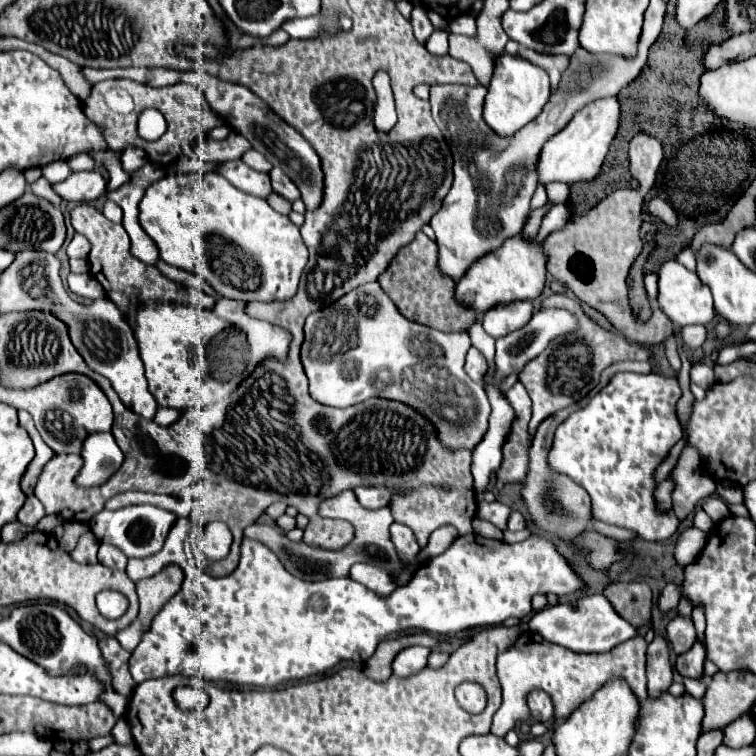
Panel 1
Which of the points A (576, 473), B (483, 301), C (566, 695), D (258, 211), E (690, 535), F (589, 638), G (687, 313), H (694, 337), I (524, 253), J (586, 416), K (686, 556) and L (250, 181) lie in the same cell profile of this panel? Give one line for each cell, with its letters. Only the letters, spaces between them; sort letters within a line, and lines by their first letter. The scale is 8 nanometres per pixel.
A J
B I
C
D
E K
F
G
H
L

